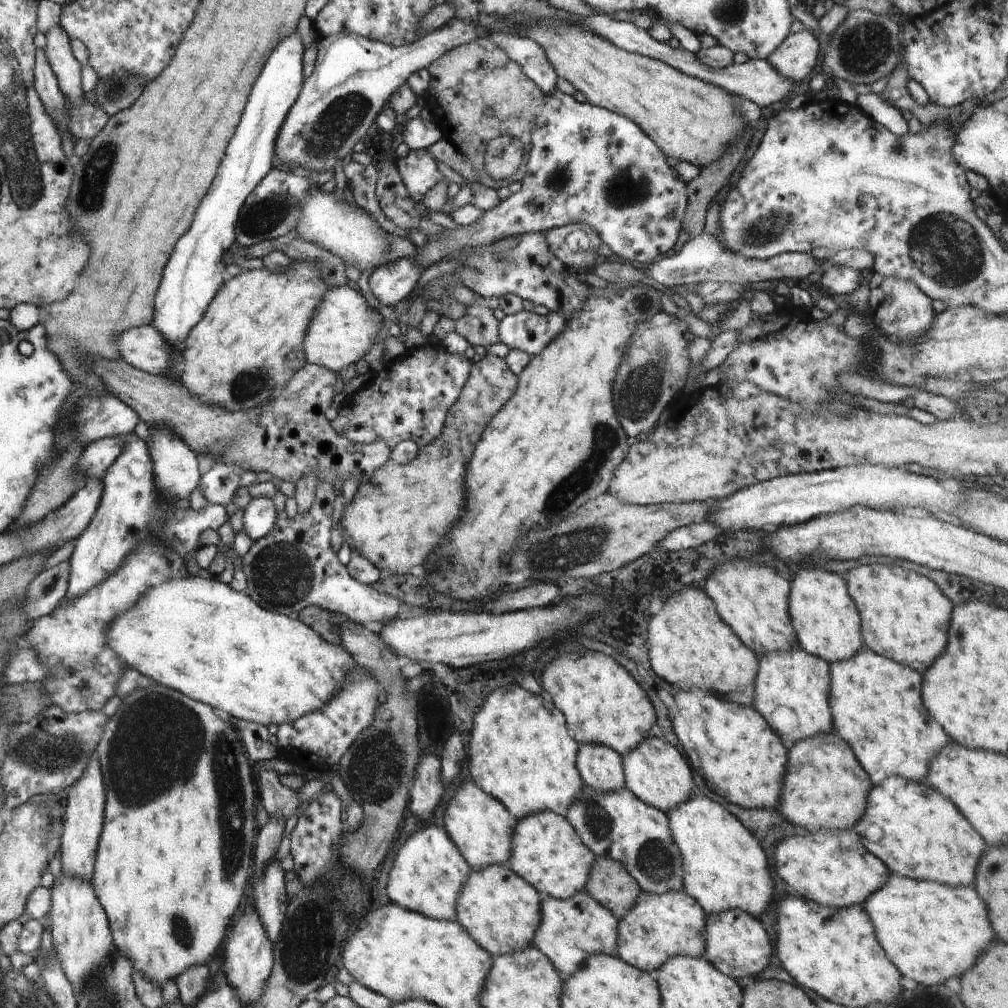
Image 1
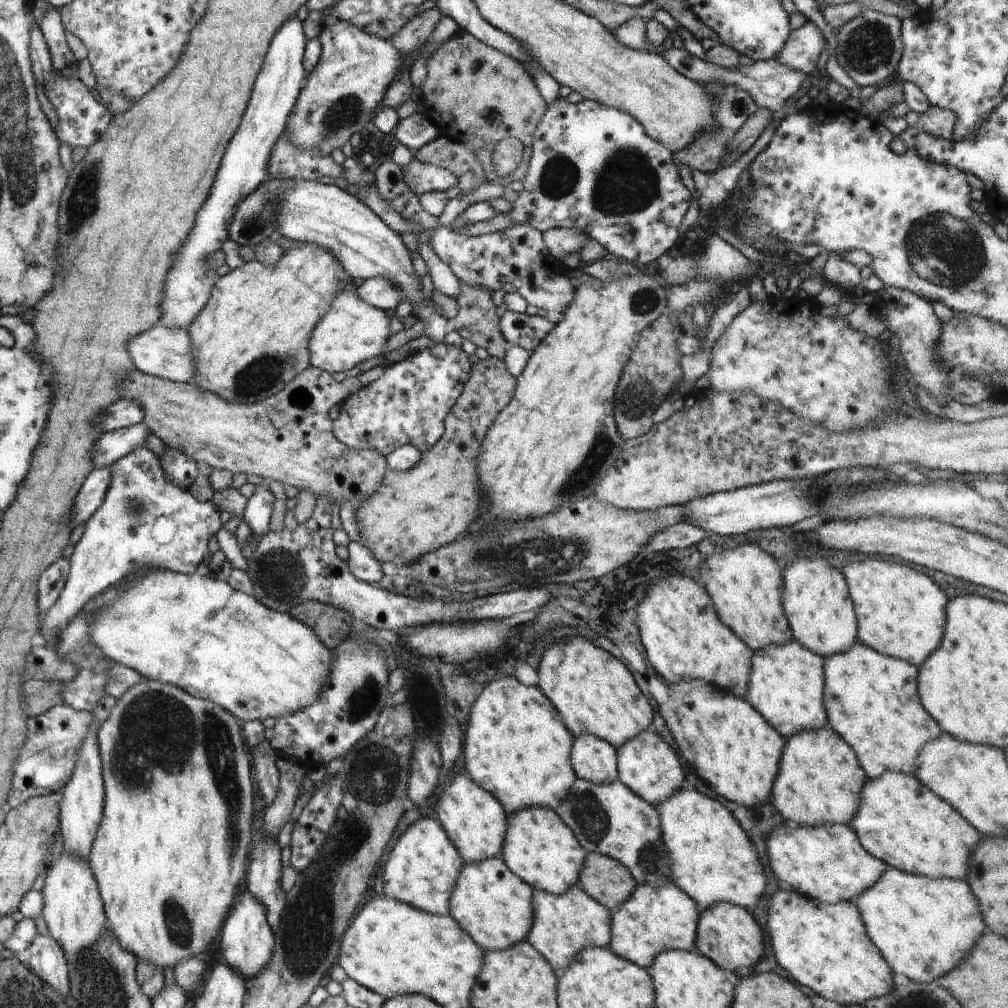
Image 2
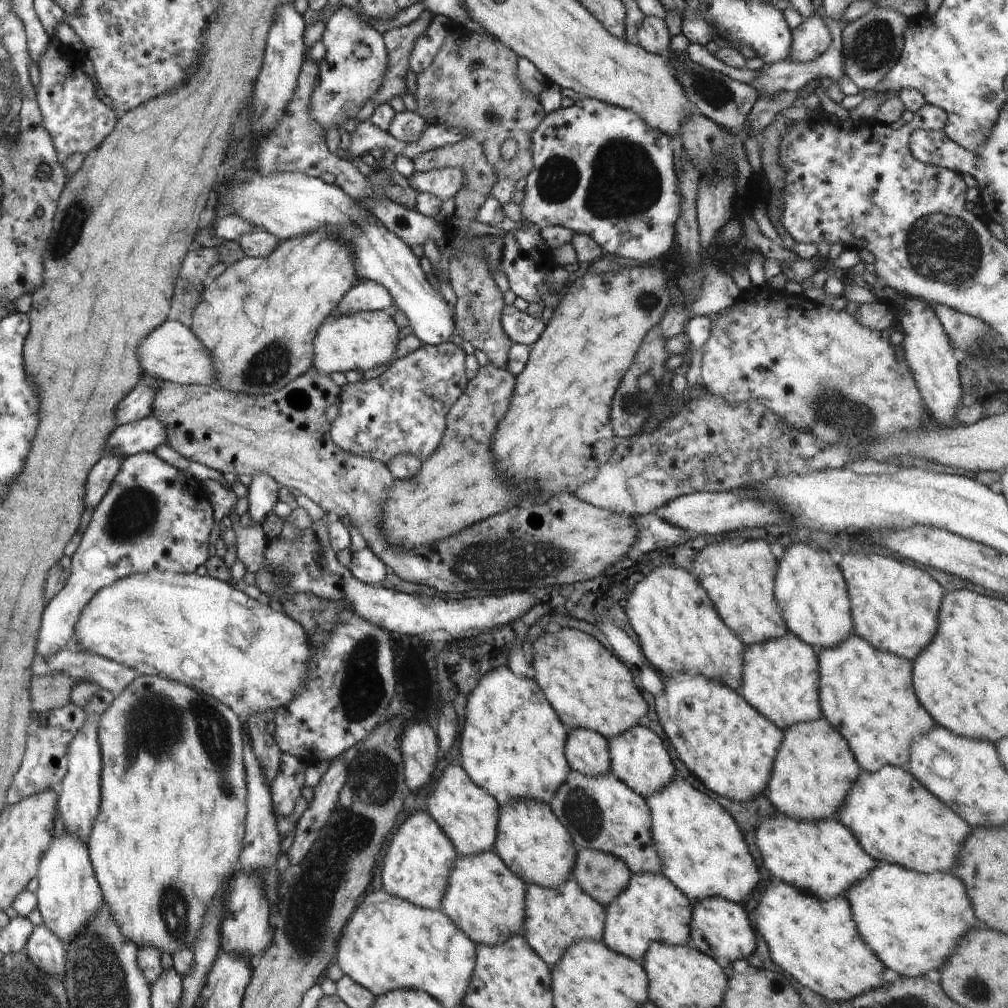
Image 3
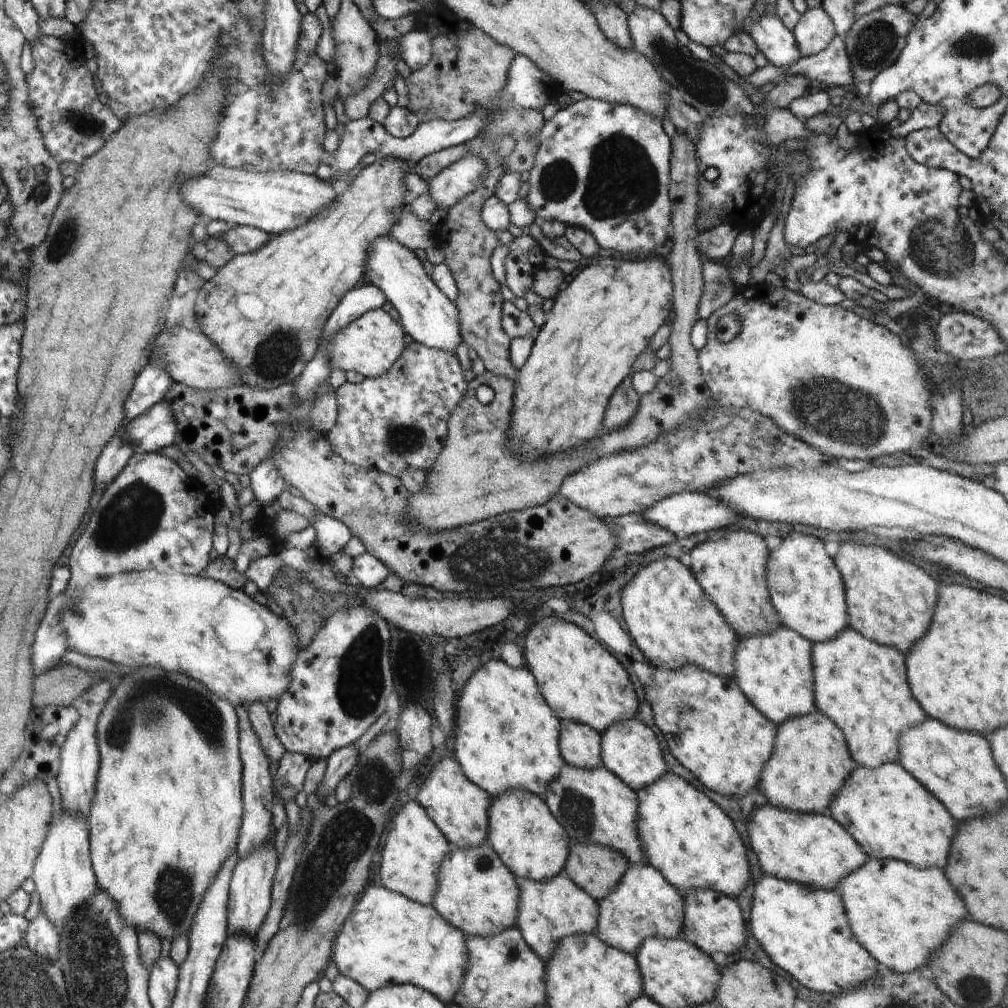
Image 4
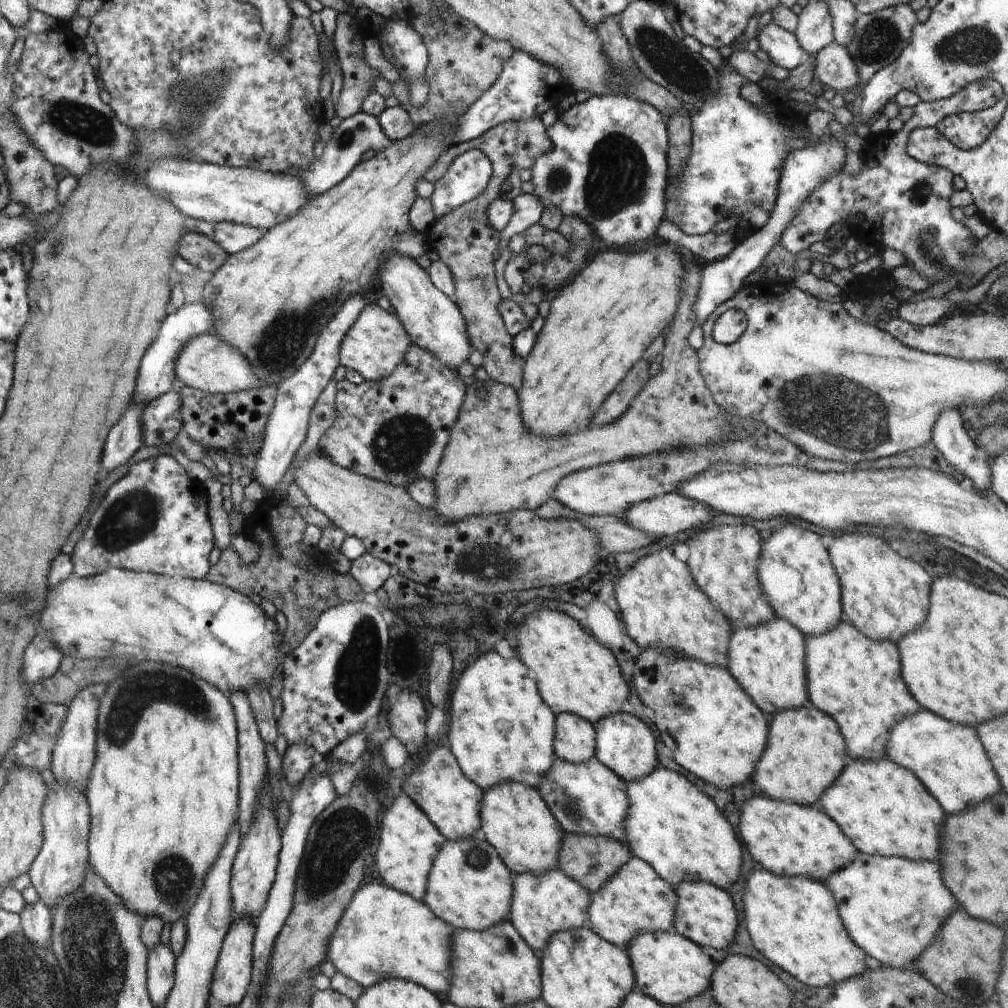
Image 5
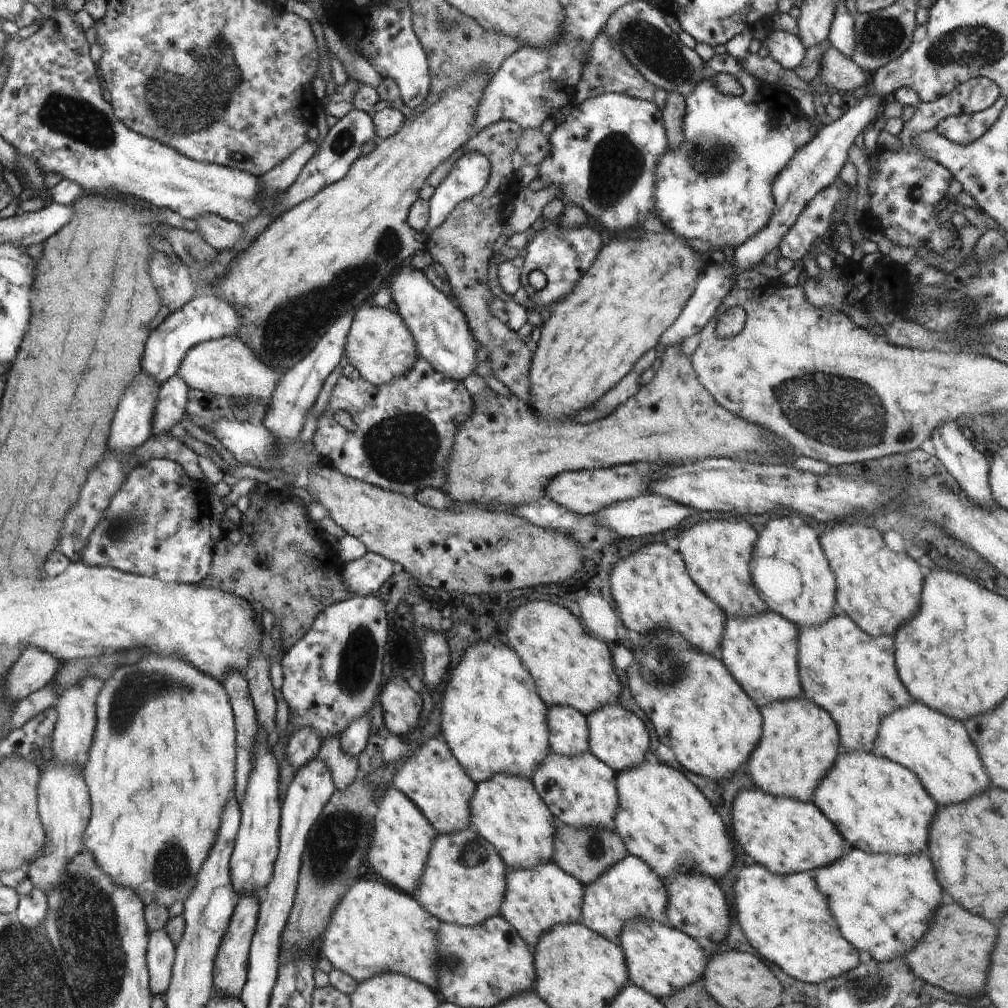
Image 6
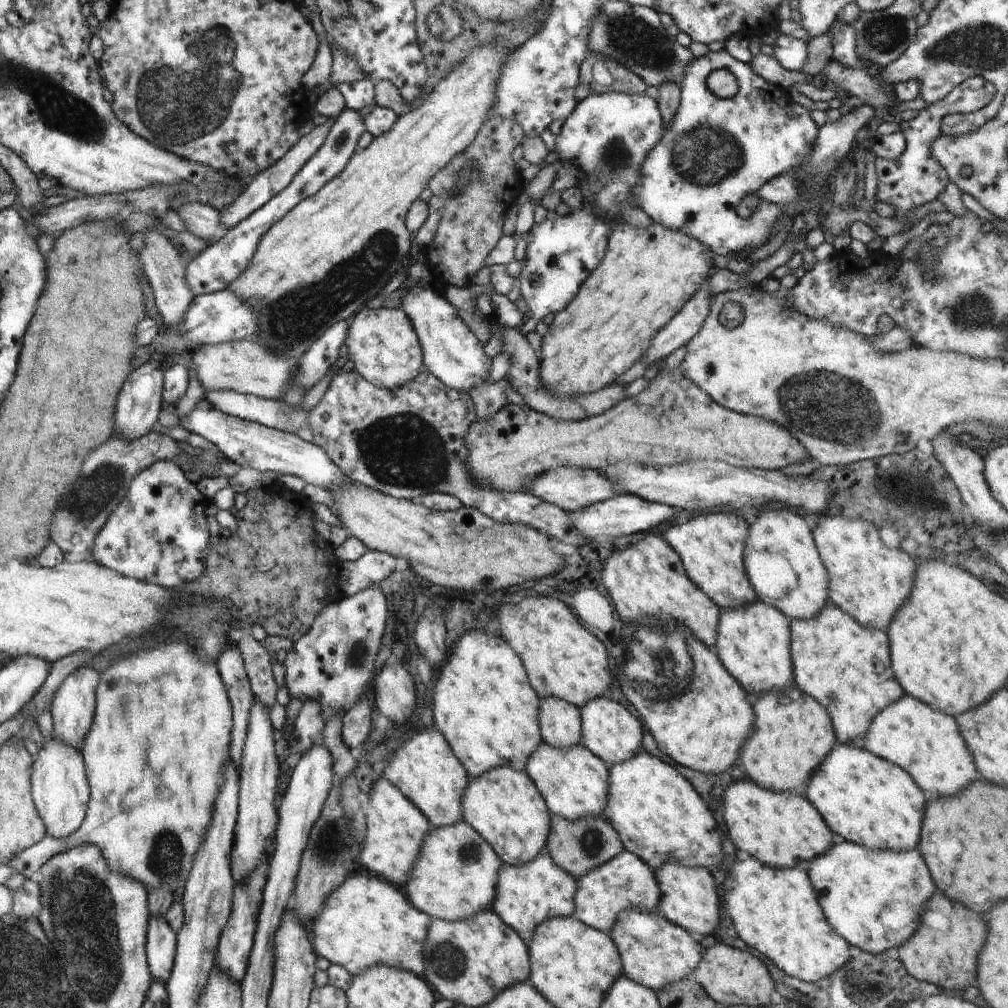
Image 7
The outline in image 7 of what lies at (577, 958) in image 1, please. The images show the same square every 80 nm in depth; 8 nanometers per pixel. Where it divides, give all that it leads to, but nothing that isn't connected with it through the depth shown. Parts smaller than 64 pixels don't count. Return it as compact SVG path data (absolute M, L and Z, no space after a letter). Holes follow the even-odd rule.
M548 853L538 855L522 866L504 864L501 866L497 882L497 897L492 912L519 935L527 944L534 936L535 928L552 917L572 917L575 914L575 878L562 870Z

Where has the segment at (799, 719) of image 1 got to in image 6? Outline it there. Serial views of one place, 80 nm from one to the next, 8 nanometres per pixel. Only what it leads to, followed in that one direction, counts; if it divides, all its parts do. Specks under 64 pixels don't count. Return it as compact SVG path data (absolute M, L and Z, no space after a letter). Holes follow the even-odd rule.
M767 610L766 613L751 618L727 617L724 622L720 652L721 662L757 708L786 698L803 698L798 678L798 627L783 618L780 613Z

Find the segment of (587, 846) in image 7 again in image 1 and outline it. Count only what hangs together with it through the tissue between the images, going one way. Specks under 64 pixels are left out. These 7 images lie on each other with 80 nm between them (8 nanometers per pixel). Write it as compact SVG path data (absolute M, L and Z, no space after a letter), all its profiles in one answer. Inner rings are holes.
M596 856L585 890L617 919L633 908L641 893L639 884L621 862Z

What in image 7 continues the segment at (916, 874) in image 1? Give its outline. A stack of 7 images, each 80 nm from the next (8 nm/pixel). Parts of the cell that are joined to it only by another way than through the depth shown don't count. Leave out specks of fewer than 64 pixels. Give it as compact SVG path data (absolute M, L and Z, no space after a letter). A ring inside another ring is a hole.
M836 743L817 769L813 770L805 798L814 805L837 838L872 850L892 849L906 852L919 846L920 828L926 808L926 798L922 790L903 768L869 750L854 744Z

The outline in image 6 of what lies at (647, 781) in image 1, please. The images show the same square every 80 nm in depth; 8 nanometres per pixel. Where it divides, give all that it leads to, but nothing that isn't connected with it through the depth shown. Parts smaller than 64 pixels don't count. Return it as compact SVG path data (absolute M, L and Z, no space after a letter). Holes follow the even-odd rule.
M606 704L586 714L588 748L593 756L604 762L614 773L632 770L651 757L649 734L644 722L629 710L617 704Z

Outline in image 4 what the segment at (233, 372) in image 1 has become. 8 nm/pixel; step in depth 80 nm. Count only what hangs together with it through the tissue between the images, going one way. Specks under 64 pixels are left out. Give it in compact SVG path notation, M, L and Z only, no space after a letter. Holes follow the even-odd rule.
M378 155L372 164L344 186L342 192L336 190L338 196L334 202L330 202L330 206L326 206L316 218L310 218L296 230L292 228L272 235L254 252L236 253L199 288L195 306L196 329L221 347L234 370L240 372L244 385L268 390L290 384L314 358L330 314L350 290L362 285L367 278L366 258L370 256L370 244L376 238L391 236L400 210L407 205L405 178L413 167L410 162Z

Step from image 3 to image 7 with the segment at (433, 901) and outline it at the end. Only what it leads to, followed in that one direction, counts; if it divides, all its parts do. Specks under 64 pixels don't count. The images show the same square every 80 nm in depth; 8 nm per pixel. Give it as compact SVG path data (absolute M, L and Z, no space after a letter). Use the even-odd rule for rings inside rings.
M385 777L373 784L370 794L370 797L364 797L367 836L361 848L360 863L365 864L372 872L386 876L390 883L406 886L432 826L418 807Z

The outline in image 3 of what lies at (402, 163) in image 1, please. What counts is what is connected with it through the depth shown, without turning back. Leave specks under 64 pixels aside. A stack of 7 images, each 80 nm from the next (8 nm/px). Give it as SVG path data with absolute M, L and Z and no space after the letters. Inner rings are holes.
M442 167L420 172L415 170L406 180L419 193L430 193L446 201L450 196L455 198L467 179L465 174L454 167Z

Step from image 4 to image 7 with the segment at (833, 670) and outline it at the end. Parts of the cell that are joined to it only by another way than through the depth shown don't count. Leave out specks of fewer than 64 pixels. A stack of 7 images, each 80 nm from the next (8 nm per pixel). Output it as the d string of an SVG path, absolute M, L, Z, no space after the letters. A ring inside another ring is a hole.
M832 603L814 618L790 622L794 684L826 708L837 743L848 745L863 739L873 718L906 694L891 667L889 636L862 626Z

